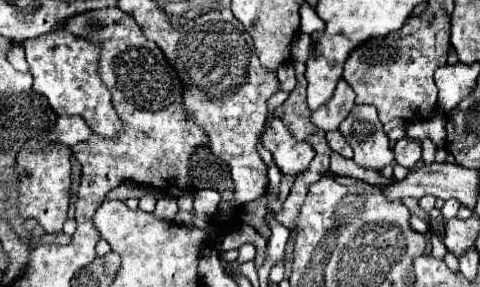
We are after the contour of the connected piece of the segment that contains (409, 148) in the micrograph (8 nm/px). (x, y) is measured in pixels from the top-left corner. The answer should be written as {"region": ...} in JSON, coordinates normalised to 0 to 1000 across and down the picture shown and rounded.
{"region":[[[833,484],[821,505],[821,561],[846,589],[858,589],[871,561],[879,561],[875,484]]]}

